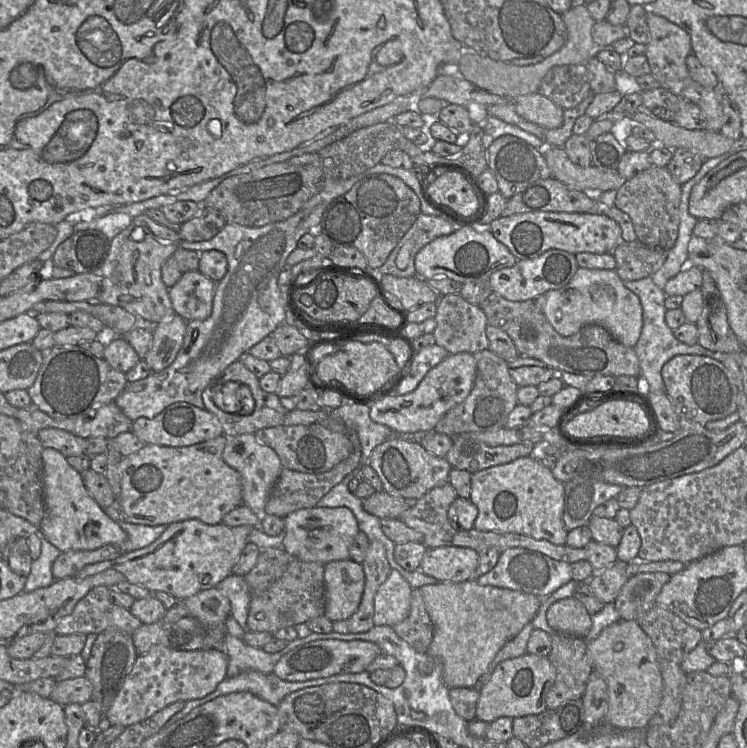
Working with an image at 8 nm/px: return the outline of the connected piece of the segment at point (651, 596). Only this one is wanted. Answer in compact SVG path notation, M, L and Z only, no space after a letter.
M646 572L631 576L614 601L620 619L637 620L656 606L656 597L670 577L671 575L663 572Z

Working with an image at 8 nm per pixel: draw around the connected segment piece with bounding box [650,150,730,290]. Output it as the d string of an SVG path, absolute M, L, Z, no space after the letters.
M730 150L720 156L704 160L697 174L682 185L678 238L674 246L667 251L663 264L650 276L654 284L663 290L666 283L688 265L688 255L695 244L693 229L698 220L689 213L691 190L711 169L727 159L729 152Z

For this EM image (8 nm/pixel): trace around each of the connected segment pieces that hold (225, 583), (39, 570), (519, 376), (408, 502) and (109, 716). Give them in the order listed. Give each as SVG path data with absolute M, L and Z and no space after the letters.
M231 573L219 582L215 588L229 599L231 604L231 616L246 630L250 593L245 577Z
M42 537L40 556L33 560L22 592L31 592L38 588L48 587L55 581L52 575L52 565L60 553L62 552L56 546Z
M519 356L507 364L510 375L519 387L538 386L540 383L550 380L556 370L540 360L523 356Z
M374 492L362 500L363 508L380 519L400 519L409 507L416 504L415 499L403 499L387 492Z
M153 646L145 654L138 655L104 718L111 725L127 727L151 717L173 702L203 698L226 678L227 668L228 656L219 649L184 651Z

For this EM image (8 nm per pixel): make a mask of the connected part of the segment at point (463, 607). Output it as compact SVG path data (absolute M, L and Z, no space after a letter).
M476 580L439 583L419 588L433 625L433 638L427 654L442 666L447 688L473 688L486 673L498 651L536 616L541 599L535 595L482 586Z

